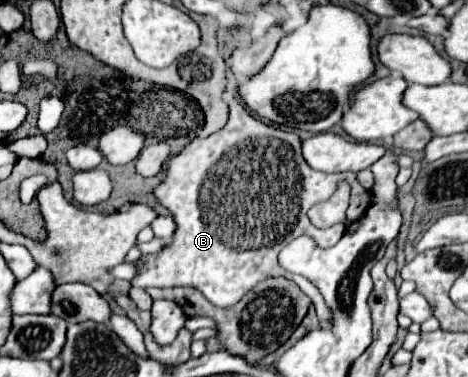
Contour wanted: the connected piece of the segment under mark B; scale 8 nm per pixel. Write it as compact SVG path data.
M236 97L230 101L230 119L220 131L216 131L214 135L206 139L194 139L192 143L182 147L180 153L172 155L166 161L164 179L156 185L154 197L174 217L176 231L162 251L152 255L142 255L136 261L136 277L132 279L132 285L142 289L146 289L148 285L150 287L196 287L216 307L230 307L238 303L238 299L242 299L242 295L246 295L262 279L282 275L286 279L292 279L310 297L312 305L316 307L318 319L328 321L330 313L326 311L324 299L322 295L318 295L318 289L308 279L302 279L302 275L294 275L282 269L278 263L278 253L282 247L286 247L286 243L302 235L312 237L322 249L328 249L340 241L340 237L344 235L344 225L316 229L306 217L306 211L314 203L328 199L332 195L338 181L348 181L352 187L350 207L346 211L348 221L358 221L366 213L366 209L370 207L370 193L358 183L354 173L330 175L330 173L314 171L302 157L300 137L296 133L284 133L284 131L276 131L274 127L266 127L266 125L262 127L262 125L264 123L256 121L246 111L244 103Z

